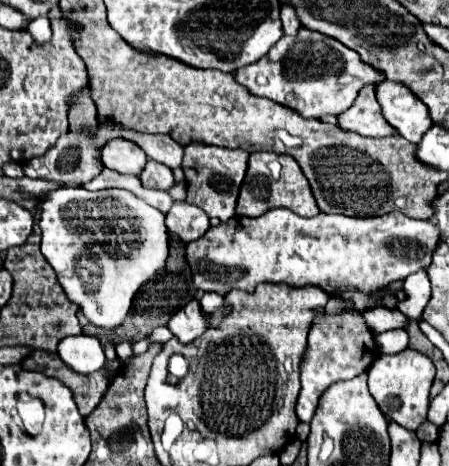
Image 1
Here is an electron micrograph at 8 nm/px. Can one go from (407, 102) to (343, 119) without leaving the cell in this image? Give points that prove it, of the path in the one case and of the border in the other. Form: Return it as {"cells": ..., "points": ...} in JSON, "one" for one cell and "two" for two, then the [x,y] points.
{"cells":"two","points":[[375,87],[378,102],[382,106],[382,114],[388,121],[388,124],[397,130],[397,133]]}

